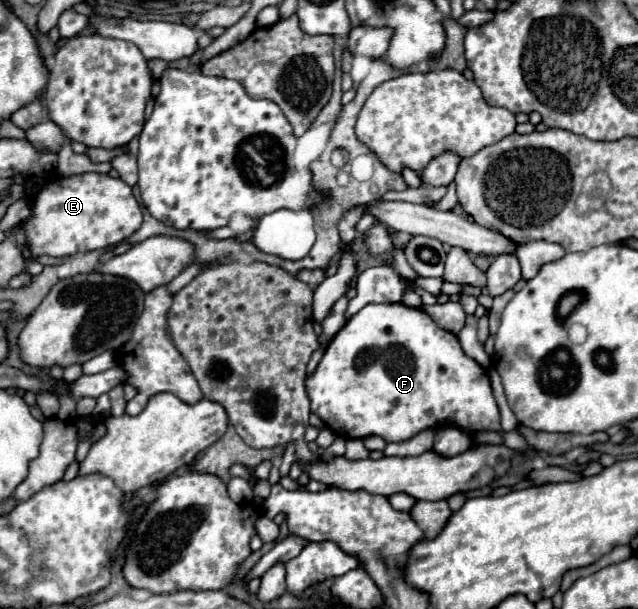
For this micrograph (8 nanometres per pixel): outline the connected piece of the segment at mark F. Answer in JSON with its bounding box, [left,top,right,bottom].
[306,304,500,442]

